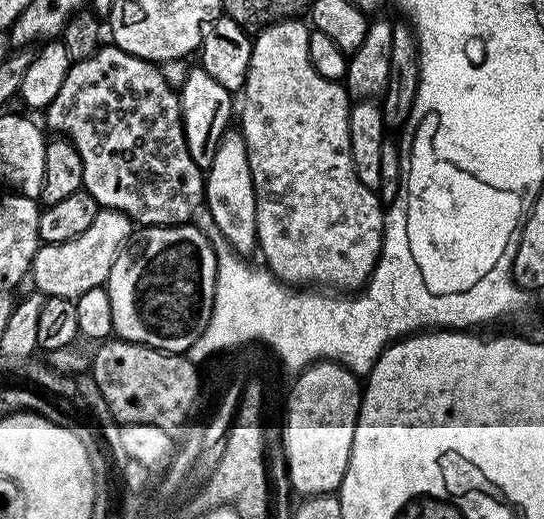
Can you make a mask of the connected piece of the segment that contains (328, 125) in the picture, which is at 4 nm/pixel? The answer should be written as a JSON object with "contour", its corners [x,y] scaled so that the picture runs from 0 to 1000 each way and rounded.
{"contour":[[[524,35],[517,42],[502,42],[485,58],[471,60],[465,73],[461,123],[454,139],[454,154],[447,187],[439,197],[439,249],[454,281],[454,308],[461,316],[461,347],[469,355],[469,385],[472,387],[472,472],[476,489],[487,495],[485,511],[496,528],[526,547],[583,547],[599,543],[605,551],[621,551],[627,563],[656,563],[676,543],[700,493],[700,464],[708,453],[708,414],[704,391],[691,372],[676,366],[653,339],[653,324],[645,308],[645,262],[642,260],[642,208],[645,191],[642,175],[627,158],[610,158],[586,139],[579,139],[579,123],[572,123],[572,108],[564,102],[564,77],[570,52],[559,40]]]}

